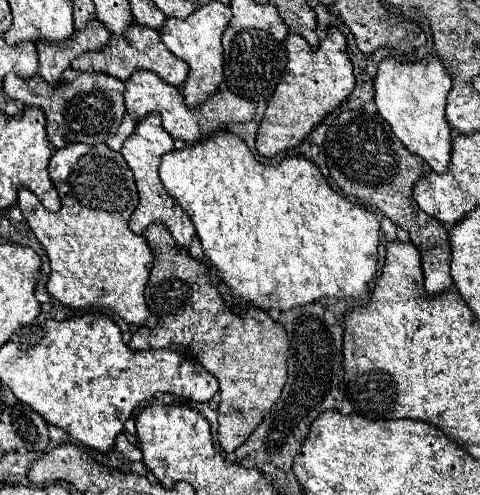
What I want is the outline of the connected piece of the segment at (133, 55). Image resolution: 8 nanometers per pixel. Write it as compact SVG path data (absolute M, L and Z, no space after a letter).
M134 22L128 32L124 36L112 36L110 38L110 44L98 52L88 52L88 54L82 54L78 58L74 58L72 62L72 68L74 70L80 70L80 72L102 72L102 74L108 74L108 76L114 76L122 82L126 82L136 70L152 70L154 74L158 74L166 84L170 86L176 86L176 88L182 88L186 78L188 78L188 64L182 60L178 60L166 46L164 42L160 40L160 34L152 28L146 28L146 26L140 26L138 22Z

